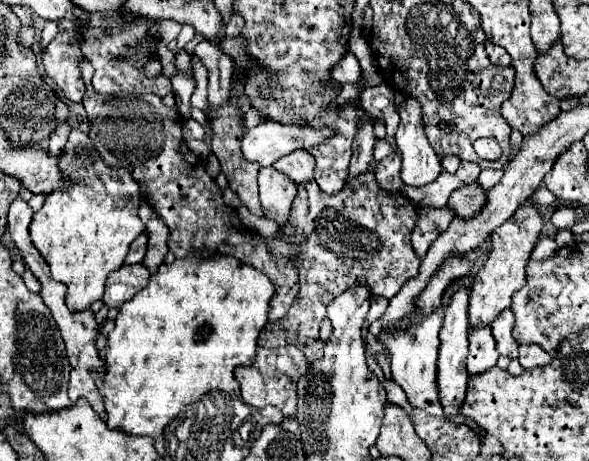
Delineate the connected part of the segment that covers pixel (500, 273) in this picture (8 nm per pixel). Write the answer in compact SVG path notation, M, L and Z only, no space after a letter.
M528 201L524 207L520 207L504 225L496 227L490 235L492 241L492 253L484 267L476 273L474 285L470 289L470 303L468 303L468 321L470 329L476 329L480 325L492 325L492 321L510 307L512 293L524 287L524 269L530 259L532 249L536 247L536 239L542 229L542 217L538 209Z

